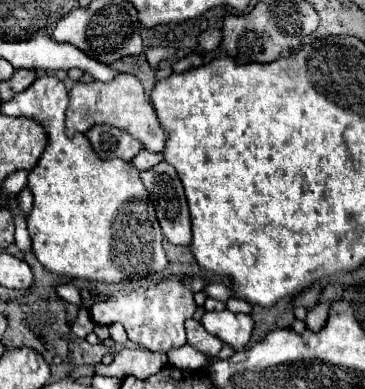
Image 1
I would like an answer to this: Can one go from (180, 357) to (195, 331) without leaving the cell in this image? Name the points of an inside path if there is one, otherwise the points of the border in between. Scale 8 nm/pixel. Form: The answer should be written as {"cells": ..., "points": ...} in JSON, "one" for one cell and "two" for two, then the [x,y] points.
{"cells":"two","points":[[187,343],[190,344],[190,346],[196,348],[196,350],[204,352],[205,355],[217,357]]}

